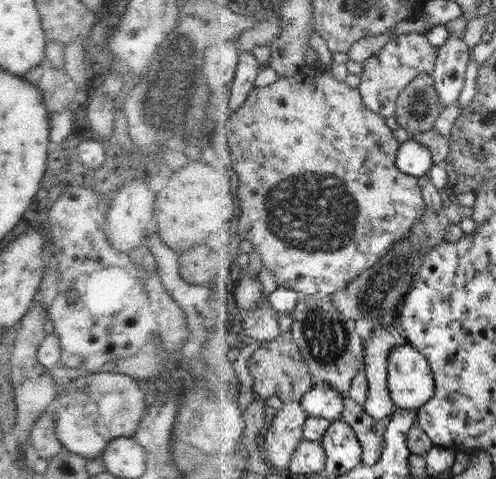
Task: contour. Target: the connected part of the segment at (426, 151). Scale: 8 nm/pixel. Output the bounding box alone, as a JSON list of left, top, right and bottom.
[397,139,435,177]

